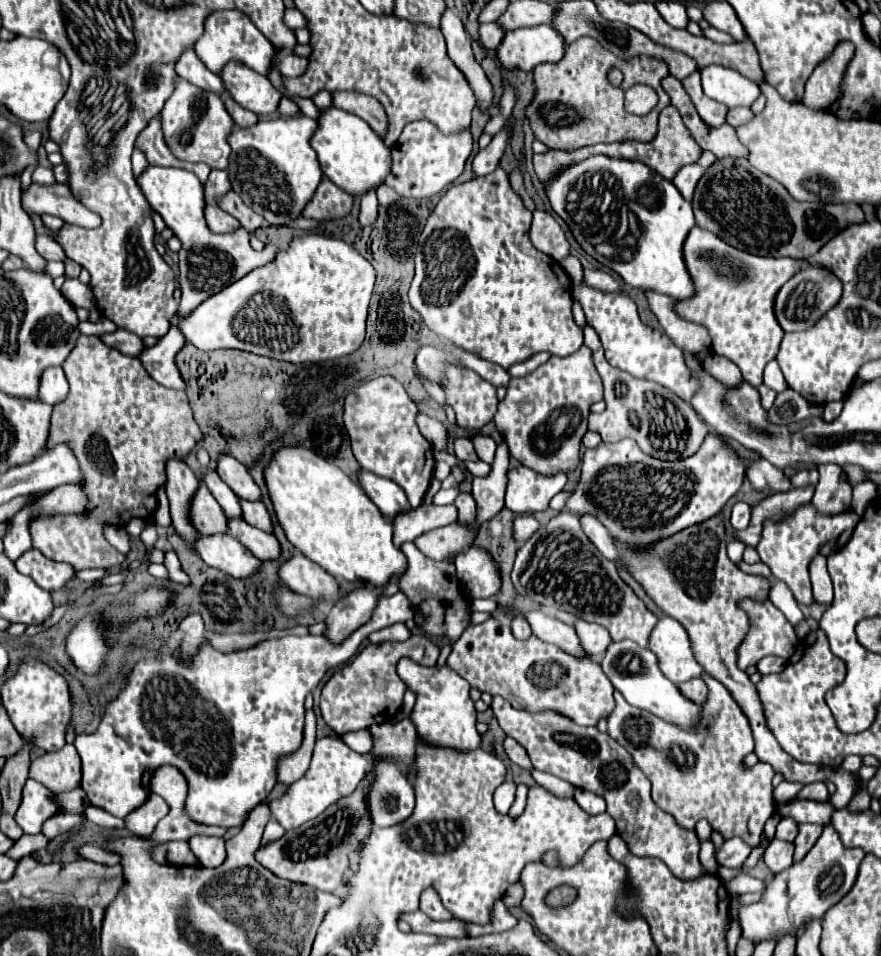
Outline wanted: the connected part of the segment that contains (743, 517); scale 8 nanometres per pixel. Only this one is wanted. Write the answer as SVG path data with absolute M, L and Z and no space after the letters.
M736 503L732 507L732 517L730 517L730 523L736 531L744 531L750 523L750 515L752 515L752 507L748 503Z

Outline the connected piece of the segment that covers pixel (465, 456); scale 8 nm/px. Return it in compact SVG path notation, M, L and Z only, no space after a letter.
M456 439L456 457L460 461L480 461L470 439Z

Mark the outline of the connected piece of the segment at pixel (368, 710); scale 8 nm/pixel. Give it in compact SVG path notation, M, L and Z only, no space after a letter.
M414 633L408 641L402 643L368 643L348 665L338 669L324 685L322 699L320 699L320 711L330 729L334 729L338 735L366 729L372 723L392 721L402 705L402 697L406 691L406 685L396 673L396 665L402 657L414 659L420 665L434 667L436 659L440 655L440 647L434 645L426 635Z

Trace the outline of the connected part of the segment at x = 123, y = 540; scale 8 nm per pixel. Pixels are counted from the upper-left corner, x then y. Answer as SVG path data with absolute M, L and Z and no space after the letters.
M104 525L104 537L120 553L128 553L130 551L130 535L126 535L126 529L124 527Z

